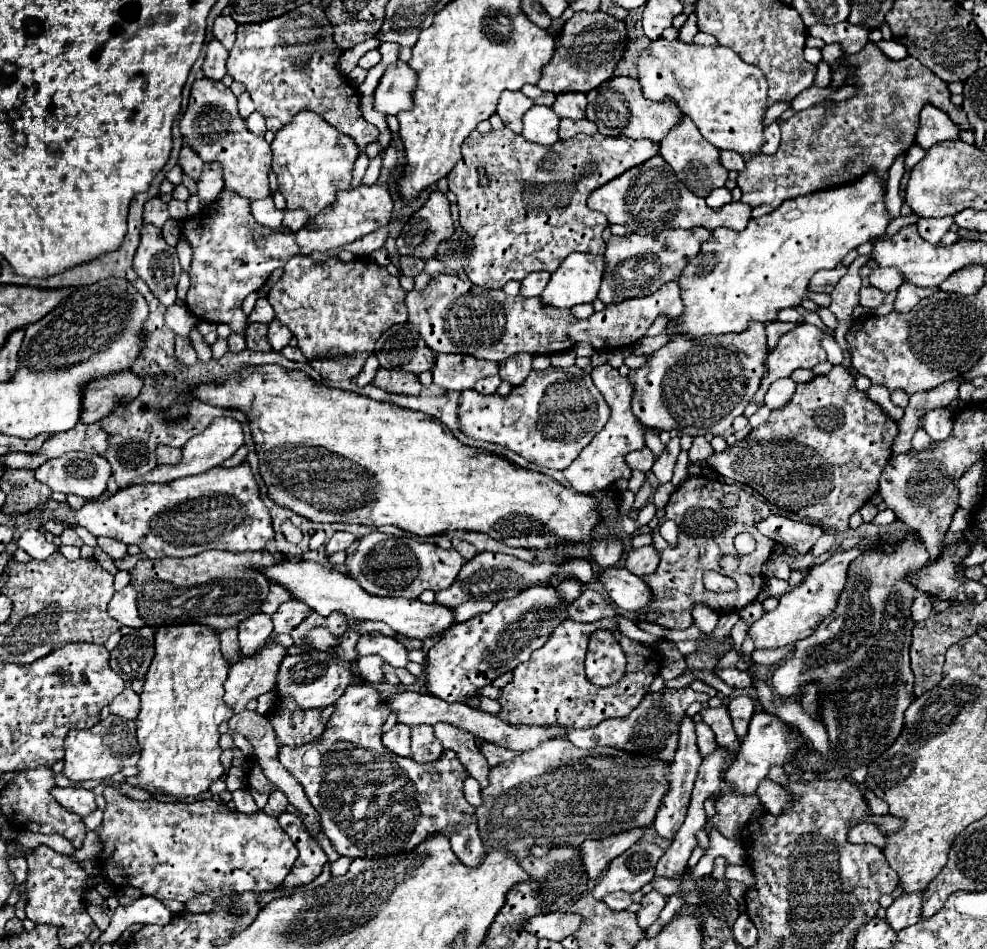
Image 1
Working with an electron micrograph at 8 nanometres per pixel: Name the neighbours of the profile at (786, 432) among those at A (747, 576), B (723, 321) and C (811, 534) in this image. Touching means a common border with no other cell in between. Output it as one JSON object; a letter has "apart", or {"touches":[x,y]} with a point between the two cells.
{"A":{"touches":[764,500]},"B":"apart","C":{"touches":[785,516]}}

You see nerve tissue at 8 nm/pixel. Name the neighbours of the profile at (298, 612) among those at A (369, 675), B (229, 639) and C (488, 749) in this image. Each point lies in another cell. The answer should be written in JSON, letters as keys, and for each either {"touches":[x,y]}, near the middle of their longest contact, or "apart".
{"A":"apart","B":"apart","C":"apart"}

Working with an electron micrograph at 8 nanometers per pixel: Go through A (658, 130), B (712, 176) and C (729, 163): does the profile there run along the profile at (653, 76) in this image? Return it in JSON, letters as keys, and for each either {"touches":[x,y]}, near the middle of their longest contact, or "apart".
{"A":{"touches":[658,101]},"B":{"touches":[701,133]},"C":{"touches":[732,151]}}

